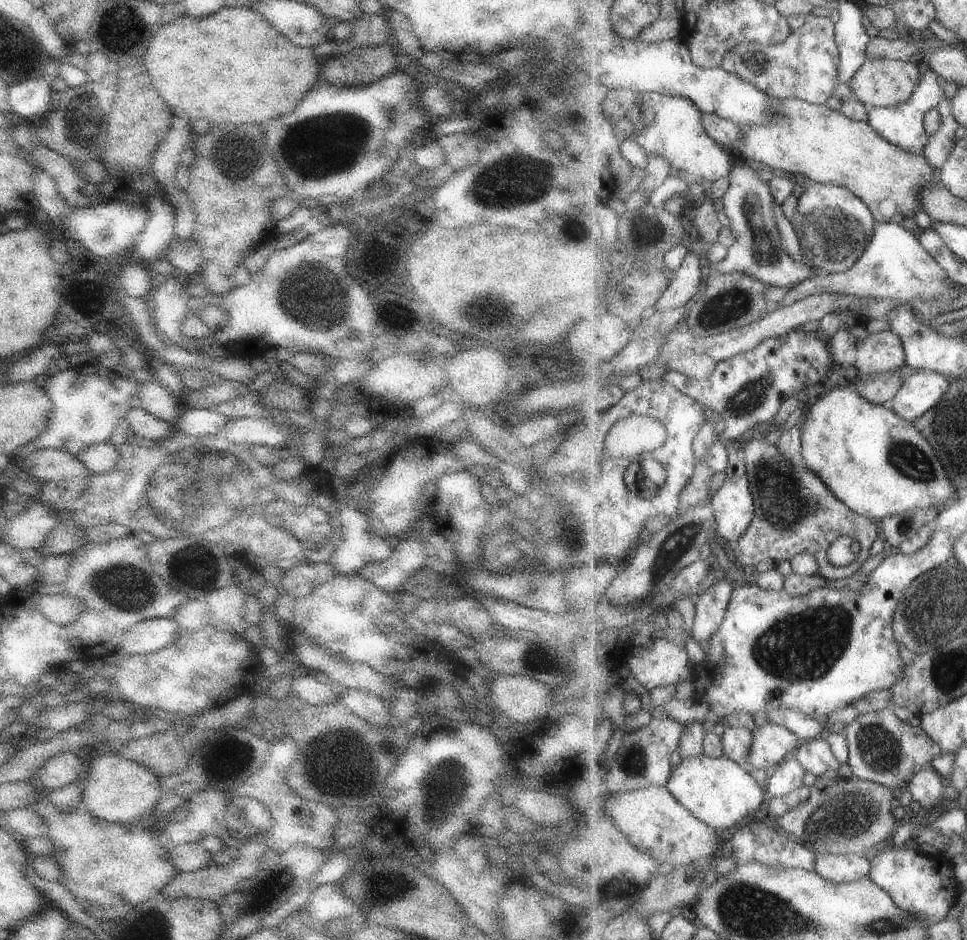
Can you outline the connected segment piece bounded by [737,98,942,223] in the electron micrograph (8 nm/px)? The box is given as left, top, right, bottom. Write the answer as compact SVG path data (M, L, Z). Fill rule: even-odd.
M802 98L776 99L774 104L778 118L770 124L758 124L748 132L743 132L742 147L737 149L738 154L762 162L770 169L781 168L791 172L808 183L828 183L849 188L869 204L874 216L880 222L890 220L900 223L904 218L913 218L918 212L925 212L925 201L922 200L922 196L926 188L942 181L940 171L925 154L918 154L892 144L869 121L854 120L826 105L811 103ZM886 200L892 200L896 204L895 214L889 219L886 218L886 214L882 214L882 202Z

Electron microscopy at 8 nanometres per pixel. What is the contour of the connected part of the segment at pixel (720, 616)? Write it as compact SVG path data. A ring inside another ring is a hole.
M726 577L720 578L712 588L702 590L698 596L695 596L692 599L695 602L697 613L691 634L696 641L702 642L704 640L710 640L710 638L720 630L720 626L724 624L730 601L732 600L732 596L736 589L737 587L732 584L730 579L727 579Z

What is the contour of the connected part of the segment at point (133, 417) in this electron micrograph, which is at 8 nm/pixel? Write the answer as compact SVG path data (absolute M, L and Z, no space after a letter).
M142 406L131 408L130 412L126 414L123 424L132 429L134 436L154 440L156 443L166 440L174 430L172 425L154 417Z

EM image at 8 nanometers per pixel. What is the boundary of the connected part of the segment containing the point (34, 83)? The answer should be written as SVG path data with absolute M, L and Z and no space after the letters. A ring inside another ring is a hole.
M44 78L28 79L8 85L8 104L31 123L40 121L52 108L56 94Z

